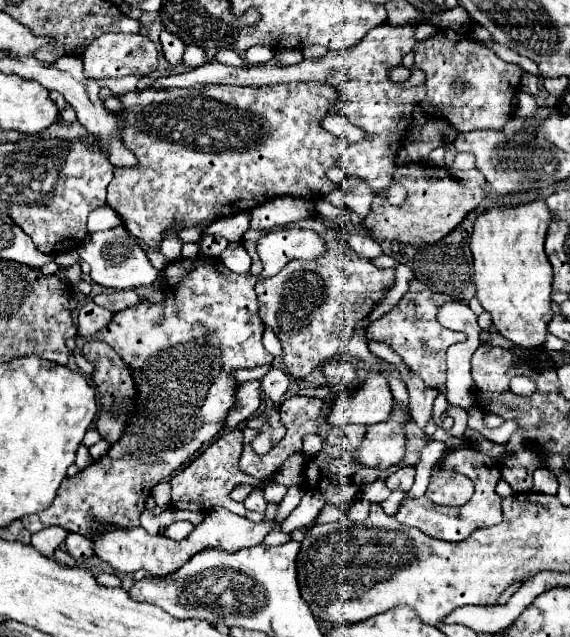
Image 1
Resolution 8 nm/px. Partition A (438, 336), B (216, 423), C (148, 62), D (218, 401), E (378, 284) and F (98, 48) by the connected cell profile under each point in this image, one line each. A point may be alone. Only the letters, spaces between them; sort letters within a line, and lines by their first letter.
A
B D
C F
E

